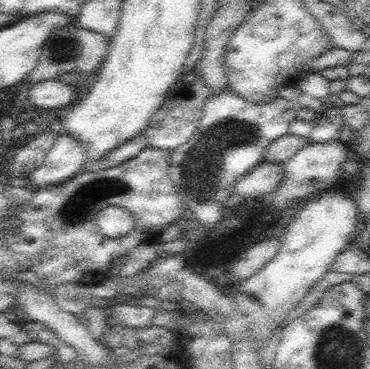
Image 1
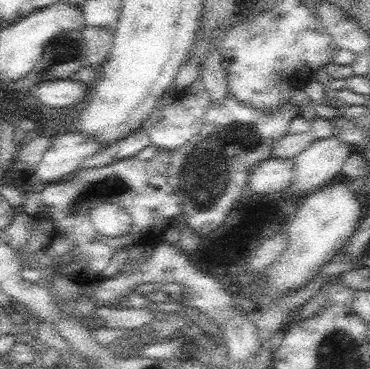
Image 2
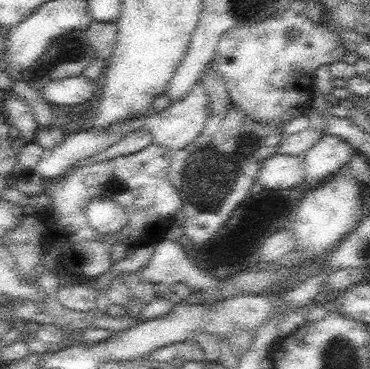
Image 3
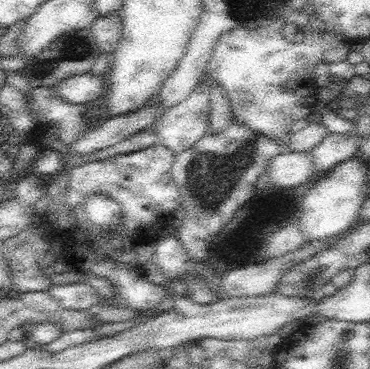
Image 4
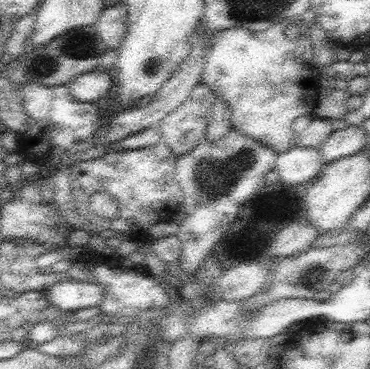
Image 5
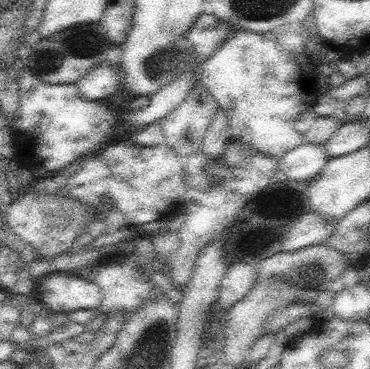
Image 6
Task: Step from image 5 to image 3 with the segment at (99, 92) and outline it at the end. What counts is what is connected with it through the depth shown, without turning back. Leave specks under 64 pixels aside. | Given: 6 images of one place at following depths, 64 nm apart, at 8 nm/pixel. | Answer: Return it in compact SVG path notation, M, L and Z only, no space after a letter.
M83 76L63 78L57 82L49 82L39 90L43 100L49 106L77 106L89 102L99 88L99 80L85 80Z

